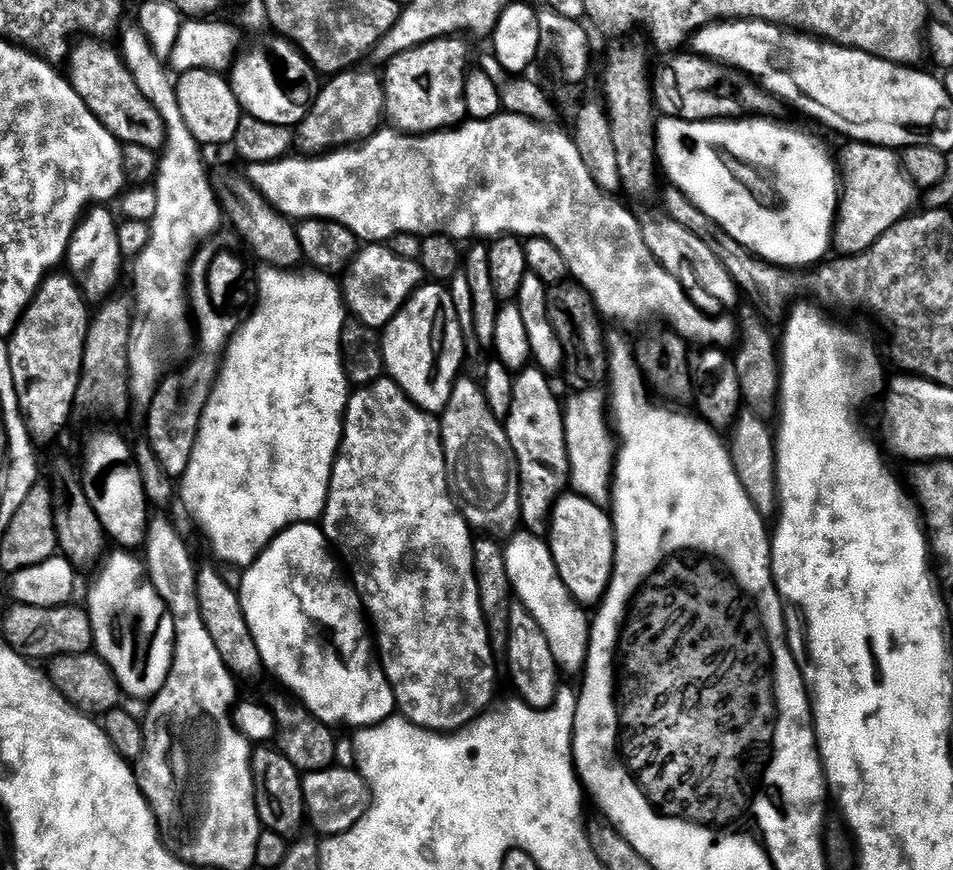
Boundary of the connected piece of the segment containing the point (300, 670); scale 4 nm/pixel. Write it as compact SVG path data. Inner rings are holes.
M319 523L292 524L285 532L279 532L279 534L268 543L267 550L265 550L249 568L243 569L241 576L244 577L241 578L240 584L238 583L238 591L240 593L240 605L244 611L244 617L250 626L250 634L258 646L258 654L262 658L265 669L267 669L269 673L272 671L273 674L293 692L291 695L295 697L303 707L307 708L316 719L322 721L322 723L329 726L349 724L352 730L359 730L361 728L369 728L371 724L381 724L382 721L389 719L389 717L397 711L397 706L396 699L394 698L394 690L386 678L384 668L380 665L377 653L374 651L374 640L370 635L370 624L366 619L364 604L356 592L356 585L345 575L342 568L342 573L340 573L339 567L341 568L341 565L338 563L337 557L334 555L327 538L324 537L323 527L321 527Z

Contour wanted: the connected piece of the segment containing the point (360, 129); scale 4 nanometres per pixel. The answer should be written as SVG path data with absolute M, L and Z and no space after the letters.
M349 70L337 72L328 85L321 87L308 115L300 121L294 132L294 140L300 144L301 153L327 154L359 145L381 127L380 119L386 116L386 97L379 75L372 72Z

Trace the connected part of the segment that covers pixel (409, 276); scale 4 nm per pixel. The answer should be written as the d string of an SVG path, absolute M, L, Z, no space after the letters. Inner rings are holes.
M384 242L361 247L342 276L342 291L347 311L360 323L383 330L404 309L404 304L425 283L419 263L398 258Z

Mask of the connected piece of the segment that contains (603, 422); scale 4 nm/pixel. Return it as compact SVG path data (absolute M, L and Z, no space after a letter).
M600 386L581 389L564 404L564 433L566 434L568 461L571 464L569 481L575 493L586 497L600 507L611 503L611 480L615 469L616 438L608 412L610 400Z

